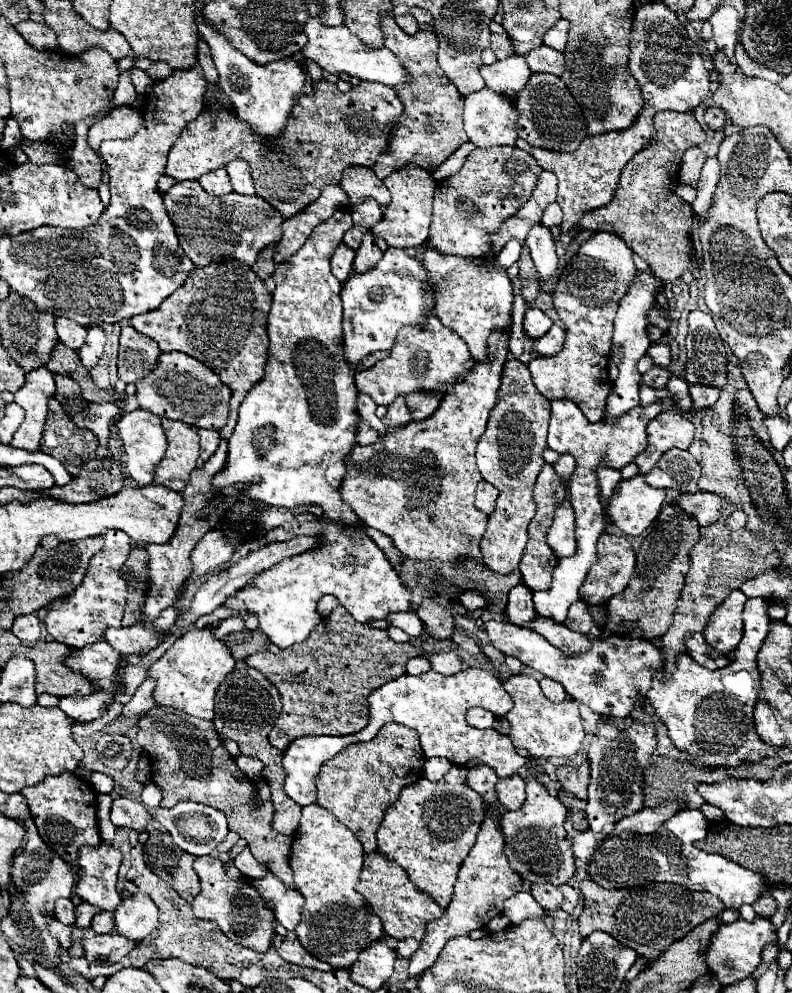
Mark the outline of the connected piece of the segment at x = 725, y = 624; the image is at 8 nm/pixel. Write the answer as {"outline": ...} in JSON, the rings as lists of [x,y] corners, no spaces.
{"outline":[[[740,590],[730,592],[730,596],[712,612],[702,632],[704,640],[724,656],[732,654],[742,640],[742,608],[745,602]]]}

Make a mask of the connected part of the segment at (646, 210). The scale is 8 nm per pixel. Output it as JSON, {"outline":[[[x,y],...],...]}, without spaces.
{"outline":[[[656,112],[654,116],[654,134],[652,134],[652,142],[648,144],[648,148],[640,150],[622,170],[620,174],[620,182],[616,188],[616,194],[612,198],[612,202],[608,206],[596,208],[592,212],[586,212],[582,216],[582,220],[578,222],[578,230],[590,230],[590,232],[612,232],[618,234],[632,252],[636,252],[642,260],[648,262],[648,266],[652,268],[654,276],[664,280],[668,286],[672,282],[676,282],[680,278],[680,274],[684,270],[690,270],[694,274],[694,278],[698,278],[698,266],[692,262],[692,206],[688,202],[684,202],[682,198],[678,198],[674,194],[674,188],[680,184],[678,180],[678,170],[680,170],[680,162],[682,162],[682,154],[686,152],[686,148],[692,146],[702,146],[706,142],[706,134],[702,130],[702,126],[698,124],[698,120],[694,118],[694,114],[690,112]]]}

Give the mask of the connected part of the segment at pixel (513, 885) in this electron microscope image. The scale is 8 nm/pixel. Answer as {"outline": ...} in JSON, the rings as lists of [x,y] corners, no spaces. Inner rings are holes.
{"outline":[[[500,802],[488,804],[486,818],[480,826],[476,844],[472,846],[470,854],[464,858],[464,862],[460,866],[460,872],[458,872],[458,878],[454,884],[454,892],[452,892],[452,902],[448,904],[448,908],[440,920],[434,920],[432,924],[428,924],[426,938],[422,940],[416,954],[410,958],[410,968],[408,968],[410,976],[416,976],[416,974],[422,974],[424,970],[428,970],[436,962],[438,954],[442,952],[444,944],[450,938],[468,936],[472,930],[484,928],[484,924],[488,924],[494,916],[502,914],[504,900],[524,888],[522,878],[512,870],[512,866],[508,864],[508,858],[504,854],[504,836],[496,824],[496,816],[500,814],[500,810],[504,810]]]}

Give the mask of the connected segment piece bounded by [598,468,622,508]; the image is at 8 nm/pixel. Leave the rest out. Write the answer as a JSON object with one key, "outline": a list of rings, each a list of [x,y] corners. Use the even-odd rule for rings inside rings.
{"outline":[[[600,468],[598,470],[598,482],[600,482],[600,496],[602,496],[602,504],[606,508],[616,484],[622,480],[618,470],[610,470],[610,468]]]}

